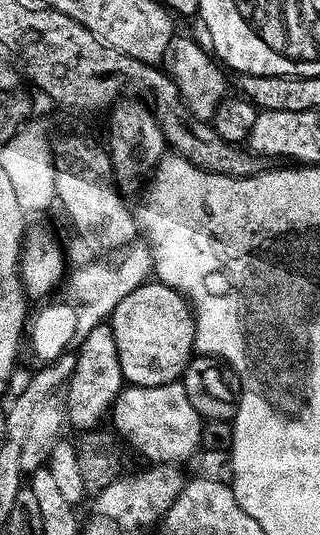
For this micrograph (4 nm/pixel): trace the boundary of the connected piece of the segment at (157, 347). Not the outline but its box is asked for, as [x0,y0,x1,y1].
[109,281,195,387]

